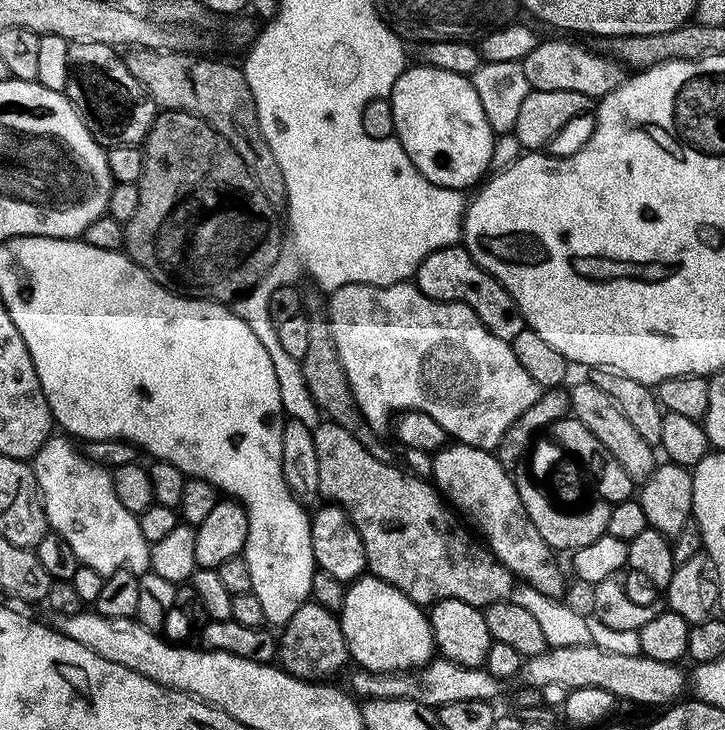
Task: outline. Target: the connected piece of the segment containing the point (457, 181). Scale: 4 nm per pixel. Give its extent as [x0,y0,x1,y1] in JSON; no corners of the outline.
[390,66,494,190]

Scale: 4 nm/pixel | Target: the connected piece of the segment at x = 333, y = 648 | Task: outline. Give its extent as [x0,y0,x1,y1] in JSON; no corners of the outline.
[278,604,349,682]

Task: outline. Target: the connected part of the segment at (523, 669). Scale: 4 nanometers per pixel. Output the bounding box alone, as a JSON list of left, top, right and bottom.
[519,644,686,706]

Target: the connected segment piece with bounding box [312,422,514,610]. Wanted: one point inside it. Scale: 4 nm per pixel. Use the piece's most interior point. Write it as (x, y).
(411, 542)

